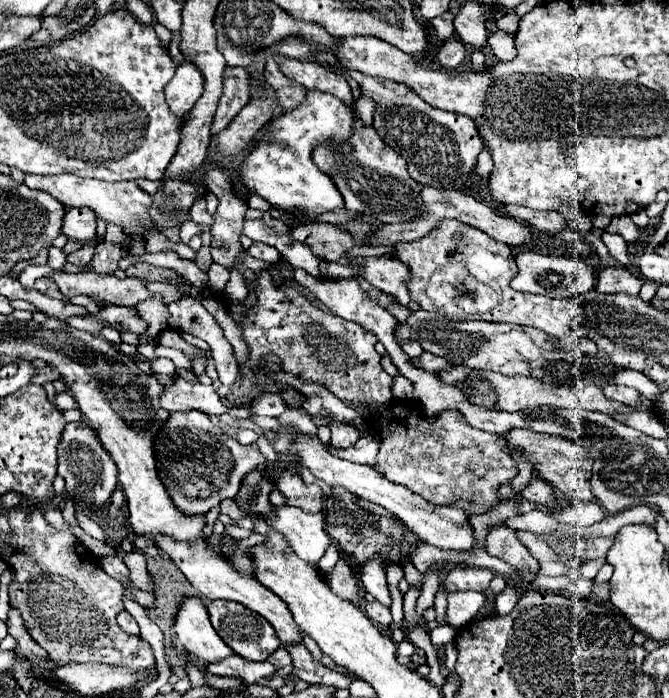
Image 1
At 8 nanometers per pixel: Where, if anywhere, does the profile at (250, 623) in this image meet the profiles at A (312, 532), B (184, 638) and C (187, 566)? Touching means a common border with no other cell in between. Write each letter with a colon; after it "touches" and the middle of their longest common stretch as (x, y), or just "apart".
A: apart
B: touches (216, 631)
C: touches (253, 611)

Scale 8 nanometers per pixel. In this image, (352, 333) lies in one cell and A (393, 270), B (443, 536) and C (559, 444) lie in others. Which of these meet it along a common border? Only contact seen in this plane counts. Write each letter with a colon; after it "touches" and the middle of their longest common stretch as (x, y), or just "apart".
A: apart
B: touches (410, 489)
C: touches (507, 441)

